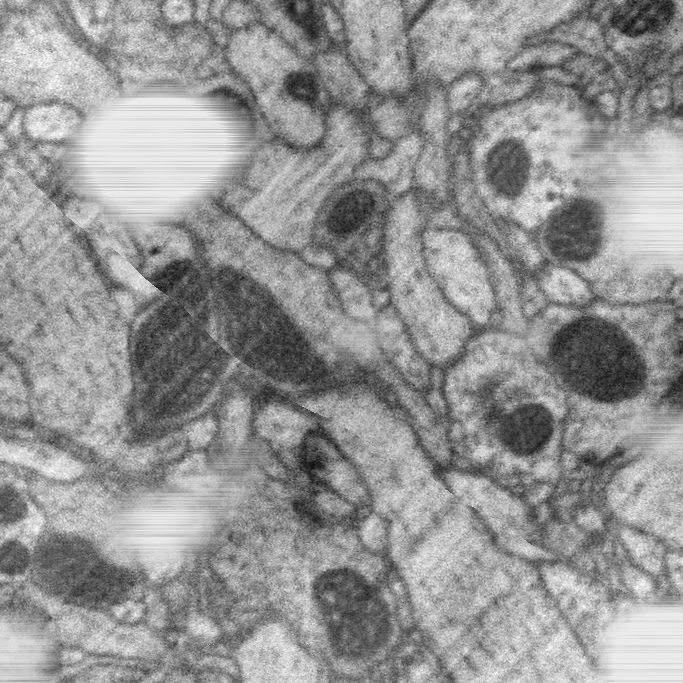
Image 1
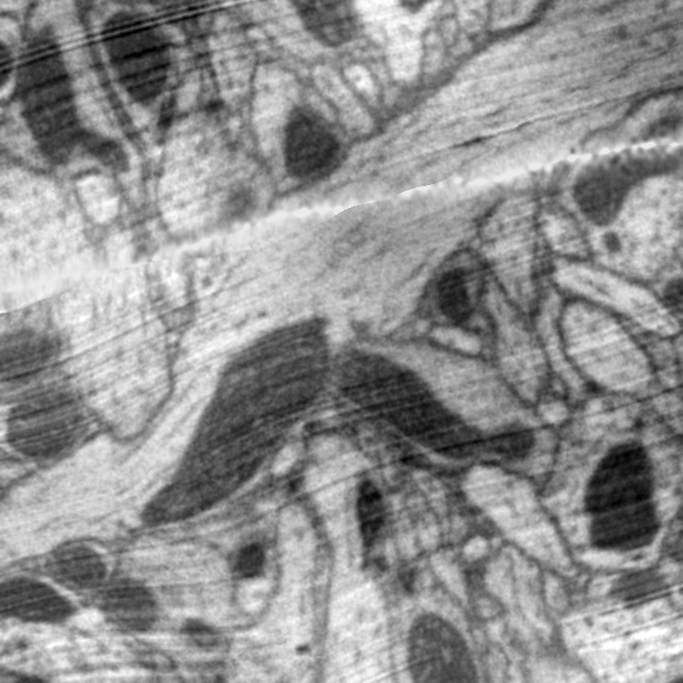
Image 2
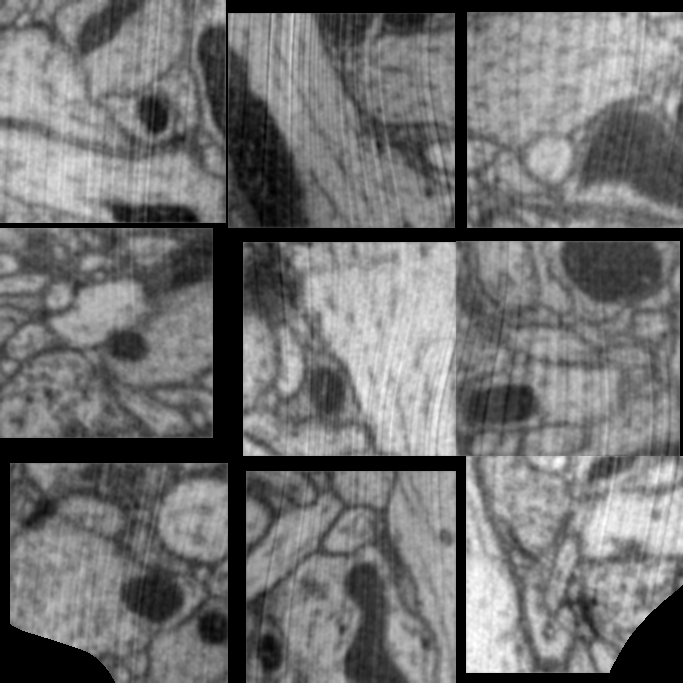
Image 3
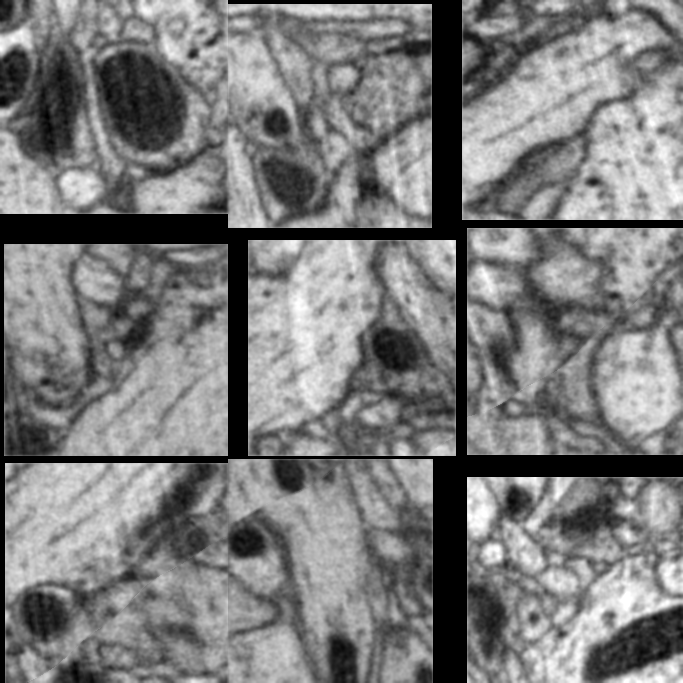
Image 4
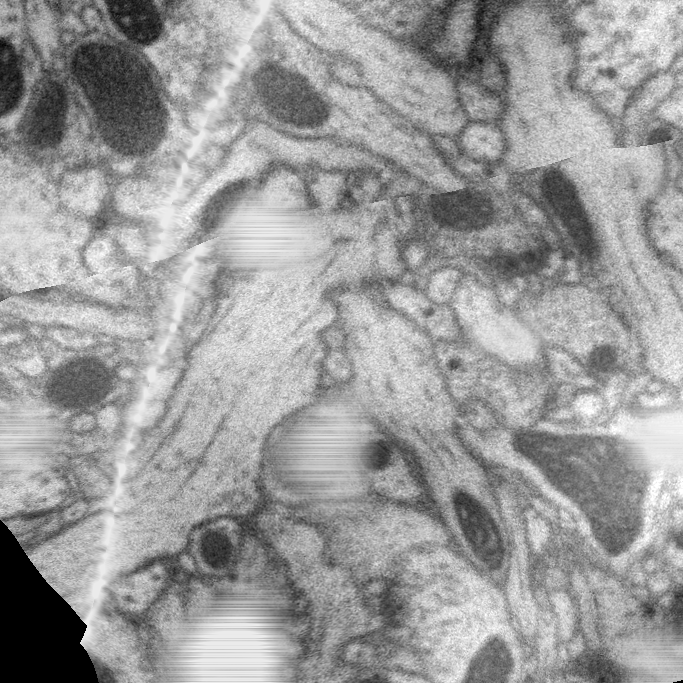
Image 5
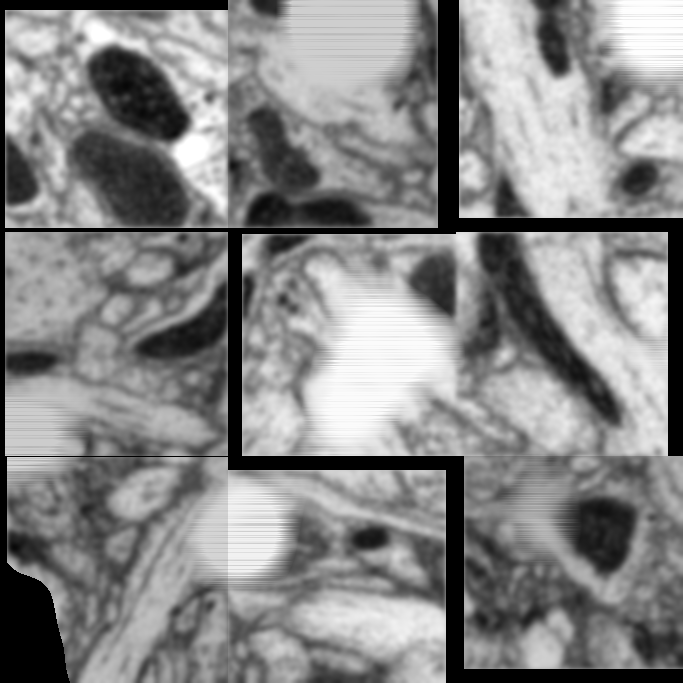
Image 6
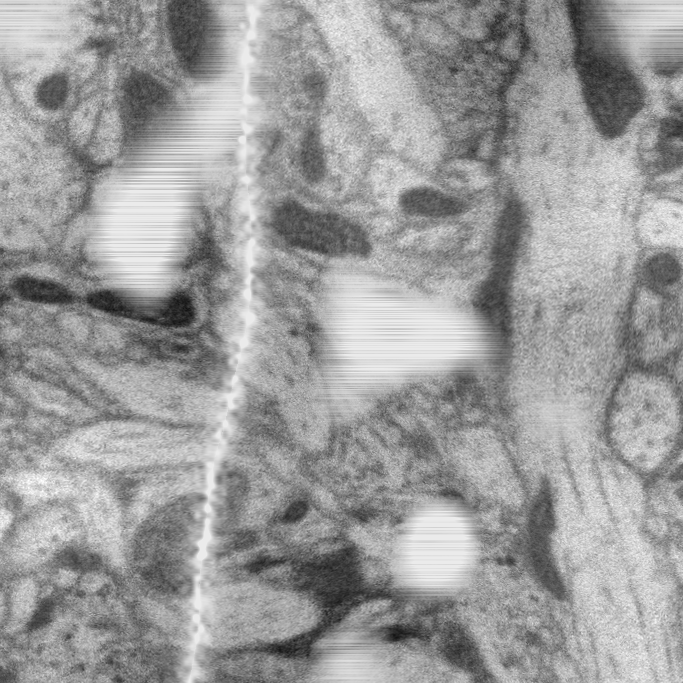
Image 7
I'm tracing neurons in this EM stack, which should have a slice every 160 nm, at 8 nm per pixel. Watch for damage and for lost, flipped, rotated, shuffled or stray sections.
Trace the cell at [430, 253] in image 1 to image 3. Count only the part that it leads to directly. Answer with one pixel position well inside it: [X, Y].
[201, 520]

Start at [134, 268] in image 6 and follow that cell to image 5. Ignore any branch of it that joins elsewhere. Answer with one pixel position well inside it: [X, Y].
[145, 200]

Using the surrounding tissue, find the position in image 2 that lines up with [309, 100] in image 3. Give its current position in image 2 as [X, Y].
[166, 412]

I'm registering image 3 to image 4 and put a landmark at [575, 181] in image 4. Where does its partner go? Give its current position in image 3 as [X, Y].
[385, 580]

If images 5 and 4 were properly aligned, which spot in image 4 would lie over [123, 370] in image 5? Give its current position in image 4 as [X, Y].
[17, 394]

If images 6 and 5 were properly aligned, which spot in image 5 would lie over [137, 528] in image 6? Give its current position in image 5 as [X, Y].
[163, 429]

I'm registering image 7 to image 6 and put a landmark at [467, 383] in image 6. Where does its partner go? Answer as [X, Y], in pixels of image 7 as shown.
[427, 417]

